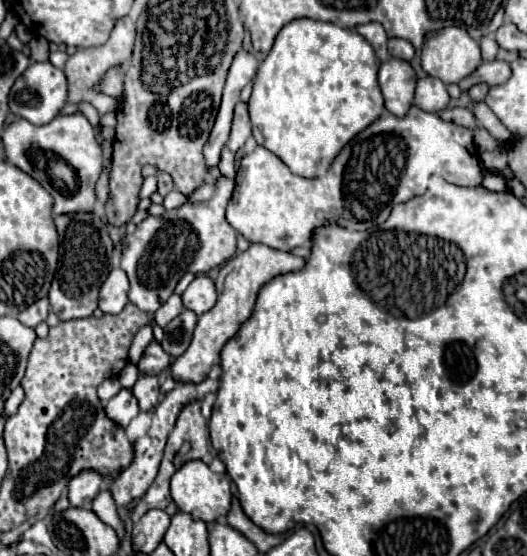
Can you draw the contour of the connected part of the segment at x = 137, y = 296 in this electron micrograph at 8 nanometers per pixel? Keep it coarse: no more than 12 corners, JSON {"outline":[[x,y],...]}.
{"outline":[[235,178],[127,236],[129,300],[155,314],[183,274],[237,254]]}

